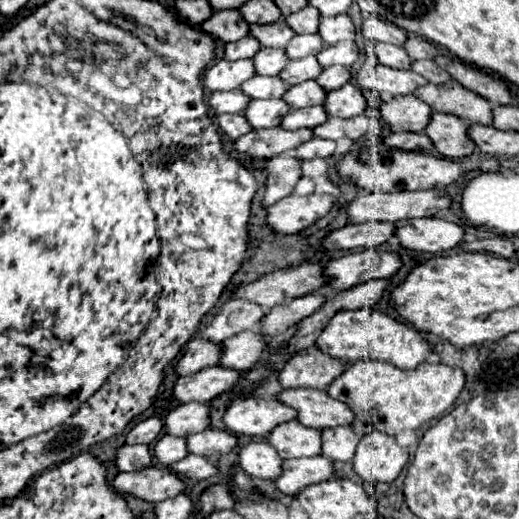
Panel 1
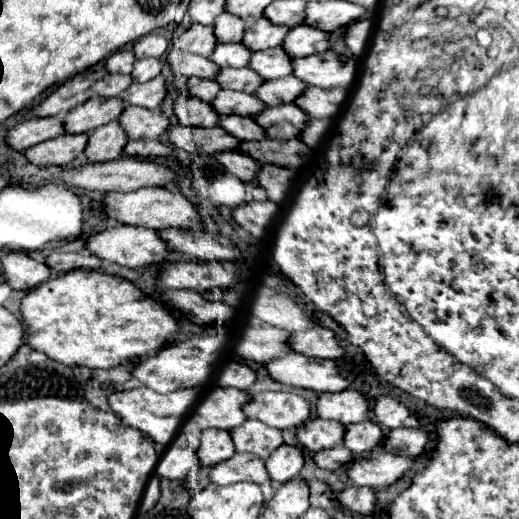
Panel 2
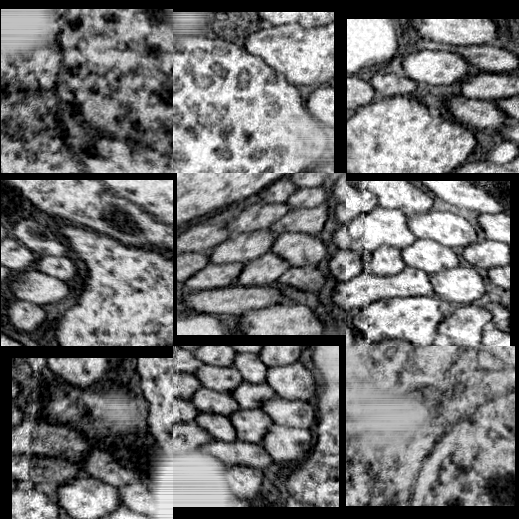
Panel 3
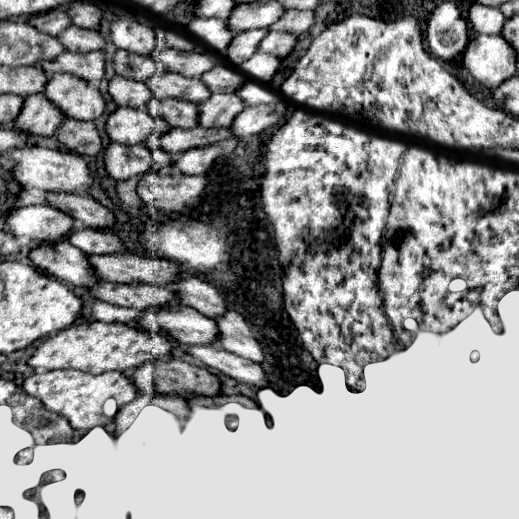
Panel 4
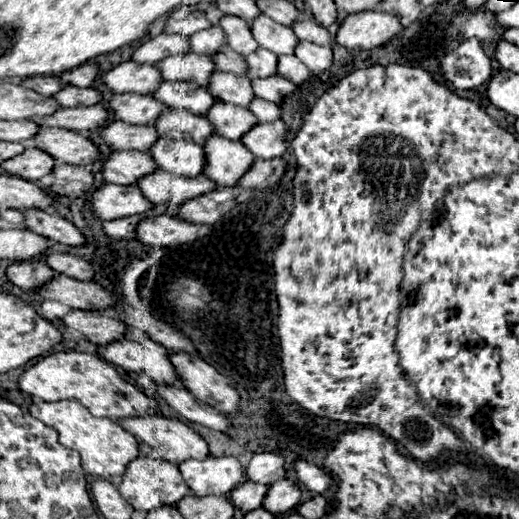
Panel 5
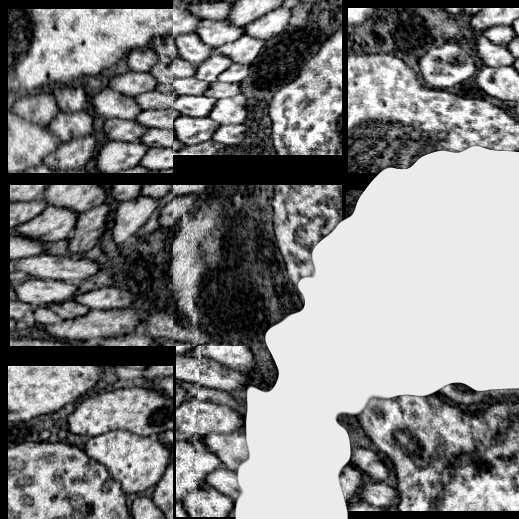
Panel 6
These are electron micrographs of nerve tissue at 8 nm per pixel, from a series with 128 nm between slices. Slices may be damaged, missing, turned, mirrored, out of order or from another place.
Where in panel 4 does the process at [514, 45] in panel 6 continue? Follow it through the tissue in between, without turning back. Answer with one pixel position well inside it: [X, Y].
[511, 8]

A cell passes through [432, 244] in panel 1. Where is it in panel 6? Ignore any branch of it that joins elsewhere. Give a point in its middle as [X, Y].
[33, 291]

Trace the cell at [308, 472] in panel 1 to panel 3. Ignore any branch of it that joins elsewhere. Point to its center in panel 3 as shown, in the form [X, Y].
[364, 290]

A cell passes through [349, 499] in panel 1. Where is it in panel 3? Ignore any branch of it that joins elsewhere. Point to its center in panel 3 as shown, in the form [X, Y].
[414, 320]

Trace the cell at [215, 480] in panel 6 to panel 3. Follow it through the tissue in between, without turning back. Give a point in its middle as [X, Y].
[431, 257]

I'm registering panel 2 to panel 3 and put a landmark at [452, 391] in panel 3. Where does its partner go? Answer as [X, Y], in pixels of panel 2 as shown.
[448, 72]

